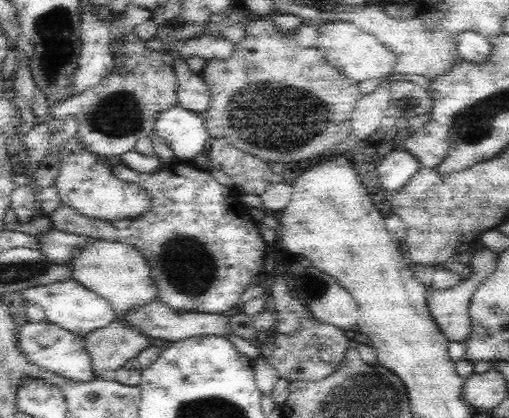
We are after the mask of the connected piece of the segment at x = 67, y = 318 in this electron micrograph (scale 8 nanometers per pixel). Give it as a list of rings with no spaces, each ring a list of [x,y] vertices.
[[[64,279],[47,285],[36,285],[20,291],[23,303],[34,303],[44,309],[46,318],[56,326],[83,337],[117,320],[111,304],[102,296],[88,290],[72,279]]]

